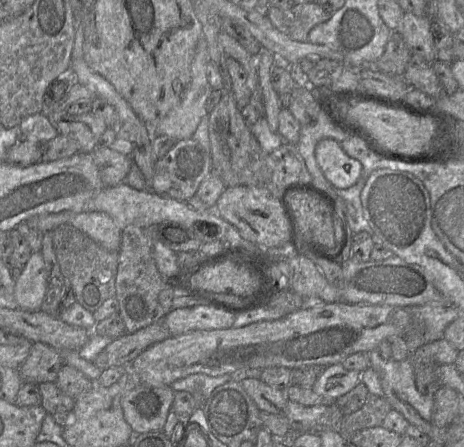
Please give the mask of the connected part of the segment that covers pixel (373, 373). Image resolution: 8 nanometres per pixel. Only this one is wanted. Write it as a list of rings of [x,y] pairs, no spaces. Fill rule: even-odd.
[[[372,350],[368,356],[370,367],[361,373],[361,381],[369,393],[384,397],[381,379],[386,380],[401,400],[430,422],[434,406],[433,396],[426,396],[417,390],[411,355],[403,361],[395,361],[393,358],[384,360],[377,350]]]

